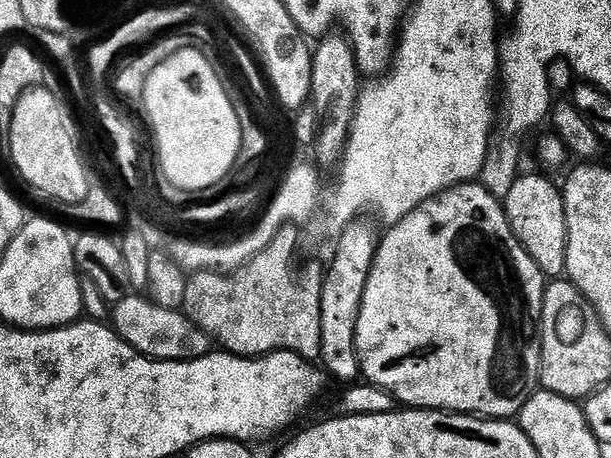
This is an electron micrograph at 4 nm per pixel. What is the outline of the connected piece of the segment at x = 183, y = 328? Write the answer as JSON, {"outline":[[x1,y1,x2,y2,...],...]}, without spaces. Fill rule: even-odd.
{"outline":[[141,294,124,296,111,308,111,327,121,339,127,341,139,354,150,360,196,360,211,351,211,341,202,328,189,321,184,311,165,309]]}

